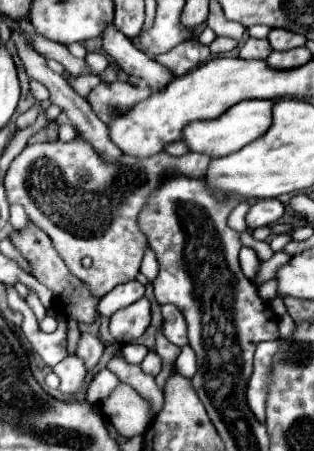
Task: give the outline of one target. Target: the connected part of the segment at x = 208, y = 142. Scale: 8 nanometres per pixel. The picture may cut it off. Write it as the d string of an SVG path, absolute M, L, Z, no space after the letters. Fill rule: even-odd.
M243 100L235 106L231 106L225 114L221 114L215 120L191 122L185 128L183 140L187 142L187 146L193 152L201 152L211 158L233 154L233 152L241 150L243 146L247 146L249 142L253 142L255 138L259 138L261 134L265 134L265 130L269 130L269 124L273 122L271 108L273 108L273 100Z

